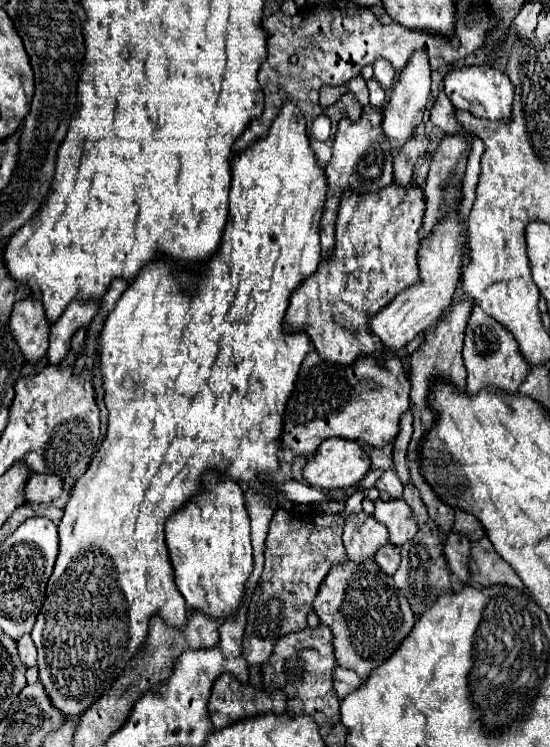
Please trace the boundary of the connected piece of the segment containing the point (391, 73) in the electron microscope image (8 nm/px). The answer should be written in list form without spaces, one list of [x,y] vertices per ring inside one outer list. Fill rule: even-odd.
[[[376,58],[374,60],[374,78],[384,84],[384,86],[392,86],[394,84],[394,78],[396,78],[396,70],[392,68],[390,62],[386,62],[384,58]]]

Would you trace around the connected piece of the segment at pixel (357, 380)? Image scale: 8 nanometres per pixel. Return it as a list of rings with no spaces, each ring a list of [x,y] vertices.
[[[310,350],[286,402],[280,444],[298,456],[312,456],[332,436],[368,446],[384,446],[396,438],[400,416],[406,410],[408,380],[396,354],[384,352],[382,364],[372,356],[362,356],[350,366],[338,366],[336,362],[324,362],[316,350]]]

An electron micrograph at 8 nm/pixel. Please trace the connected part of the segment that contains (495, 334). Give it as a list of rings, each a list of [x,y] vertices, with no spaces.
[[[474,304],[470,322],[466,326],[466,338],[464,338],[464,364],[468,370],[468,386],[466,390],[470,394],[476,394],[484,386],[496,386],[506,392],[518,392],[520,382],[524,382],[524,374],[528,374],[528,362],[518,350],[516,338],[494,318],[490,318],[478,304]]]

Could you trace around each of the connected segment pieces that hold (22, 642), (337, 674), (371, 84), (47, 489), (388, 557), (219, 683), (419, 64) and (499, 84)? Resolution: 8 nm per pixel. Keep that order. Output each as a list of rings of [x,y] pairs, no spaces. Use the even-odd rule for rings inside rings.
[[[24,634],[24,636],[18,640],[18,652],[20,652],[20,660],[22,660],[26,666],[34,666],[34,664],[36,664],[36,646],[34,646],[30,634]]]
[[[334,666],[334,690],[338,690],[338,696],[340,700],[352,692],[354,688],[358,688],[358,684],[362,684],[362,680],[358,678],[358,674],[352,674],[352,670],[348,668],[342,668],[342,666]]]
[[[374,78],[368,80],[366,84],[368,84],[368,90],[370,90],[370,104],[372,104],[372,106],[384,106],[386,100],[384,100],[384,90],[382,90],[382,86],[380,86]]]
[[[34,474],[26,484],[27,503],[50,503],[64,492],[64,480],[54,474]]]
[[[390,542],[380,546],[380,550],[376,550],[376,556],[374,560],[378,562],[378,566],[388,574],[392,576],[396,570],[398,570],[398,564],[400,564],[400,548],[392,546]]]
[[[228,672],[218,676],[208,700],[208,716],[216,730],[222,730],[246,716],[258,716],[264,712],[282,714],[284,710],[286,696],[282,690],[268,694],[264,690],[256,690],[252,684],[236,680]]]
[[[416,50],[410,56],[408,66],[398,74],[398,82],[394,84],[392,98],[384,106],[384,122],[382,122],[384,134],[392,142],[394,150],[400,144],[404,144],[412,136],[416,124],[422,122],[422,114],[426,110],[426,102],[428,102],[428,94],[430,94],[430,72],[432,70],[430,70],[430,62],[428,62],[428,54],[424,50]]]
[[[464,66],[448,72],[444,76],[444,92],[456,110],[466,110],[478,118],[500,120],[508,118],[512,110],[512,82],[508,82],[504,72],[492,66]]]

